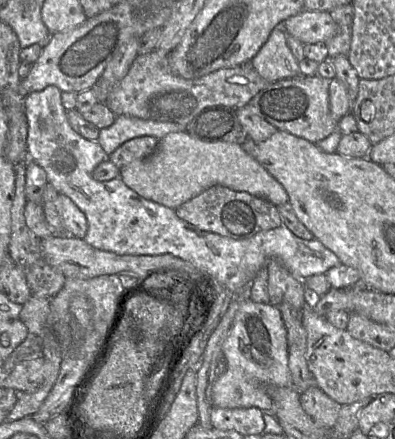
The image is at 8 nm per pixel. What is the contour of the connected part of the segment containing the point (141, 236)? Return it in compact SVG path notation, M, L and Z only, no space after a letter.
M49 85L44 90L31 92L25 97L24 108L28 122L28 161L33 161L42 167L48 182L59 193L69 197L85 214L88 230L83 239L92 247L119 255L173 255L190 263L200 274L210 277L216 287L225 287L234 295L247 292L254 277L271 259L279 261L295 278L300 280L313 275L325 274L329 269L341 264L338 257L319 240L301 239L284 224L274 229L260 231L247 239L235 240L198 229L178 217L175 209L138 195L122 181L120 176L109 181L95 180L92 177L93 170L101 162L108 160L109 155L97 141L87 140L74 131L69 123L67 110L62 104L61 94L58 87Z

